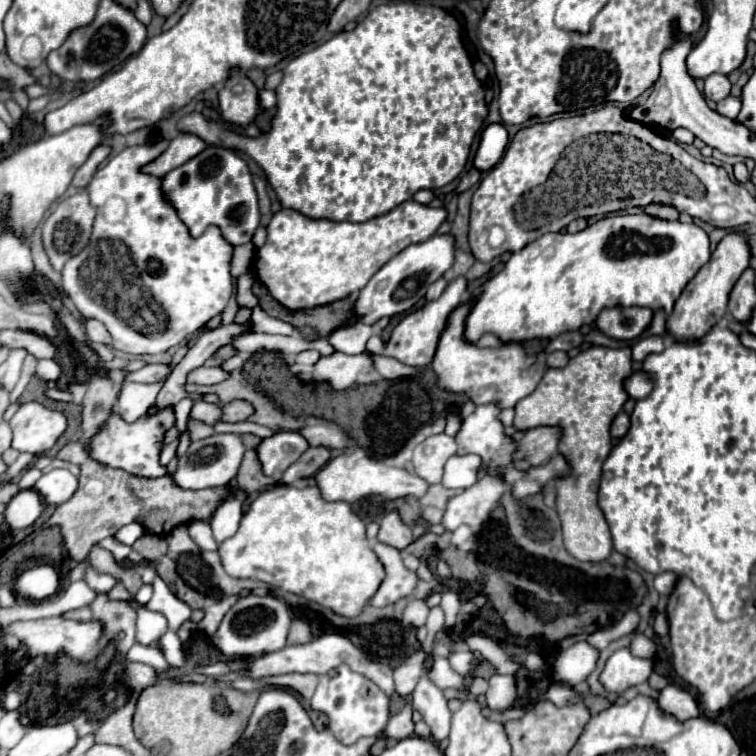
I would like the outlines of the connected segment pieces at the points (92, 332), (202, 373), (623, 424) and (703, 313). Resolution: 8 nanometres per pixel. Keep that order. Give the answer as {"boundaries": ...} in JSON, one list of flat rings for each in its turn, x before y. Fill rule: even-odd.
{"boundaries":[[[87,318,87,320,85,320,85,330,87,330,87,336,89,336,93,342,111,344,111,334,105,330,103,322,99,322,99,320,95,320,95,318]],[[201,366,201,368,197,368,197,370,193,370,193,372,189,374,187,382,193,382,193,384,219,384,219,382,227,380,231,374,233,374,233,372,227,372,227,370,223,370,221,366,215,366,215,368,205,368,205,366]],[[619,412,611,424,611,436,613,438,623,438,629,430,629,416,625,412]],[[729,232,711,254,711,260,697,272,693,282,683,290,683,294,677,300,677,306,669,314,667,320,667,332,681,340,681,338,701,338,701,334,707,334,725,314,727,310,727,298,743,270,749,266,751,260,751,246,749,246,749,234,747,232]]]}

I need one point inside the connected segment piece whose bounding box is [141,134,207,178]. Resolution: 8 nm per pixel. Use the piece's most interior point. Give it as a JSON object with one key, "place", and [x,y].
{"place":[184,147]}

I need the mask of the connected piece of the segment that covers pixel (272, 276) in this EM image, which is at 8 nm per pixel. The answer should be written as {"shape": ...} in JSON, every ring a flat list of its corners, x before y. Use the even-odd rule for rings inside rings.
{"shape":[[407,200,401,206,393,208,389,214,383,214,379,218,373,218,361,224,311,220,299,214,297,210,281,208,279,212,273,214,267,226,265,244,255,250,251,270,255,272,257,280,267,286,269,294,289,310,309,310,315,306,325,306,325,304,343,300,353,292,363,290,367,282,373,278,373,274,381,266,385,266,385,262,389,262,389,258,397,256,409,244,417,244,417,242,423,242,425,238,431,238,439,230,439,226,445,222,445,218,447,218,445,208,425,206,415,200]]}

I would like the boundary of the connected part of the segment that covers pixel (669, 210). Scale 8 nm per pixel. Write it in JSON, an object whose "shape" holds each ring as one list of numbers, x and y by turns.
{"shape":[[649,204,649,206,645,206,645,212,649,216,663,218,663,220,677,220,679,218,679,210,673,206,667,206,667,204]]}

